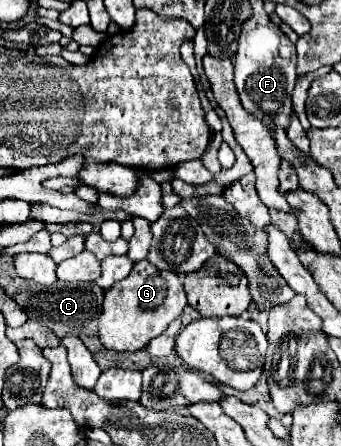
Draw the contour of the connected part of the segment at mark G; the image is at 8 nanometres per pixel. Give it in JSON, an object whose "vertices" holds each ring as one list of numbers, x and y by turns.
{"vertices":[[146,260,134,264,130,276,114,284,104,294,102,314,98,320,98,336,104,348,116,352,142,350,156,334,162,334,172,320,176,320,186,306,186,292,174,272,152,268]]}

